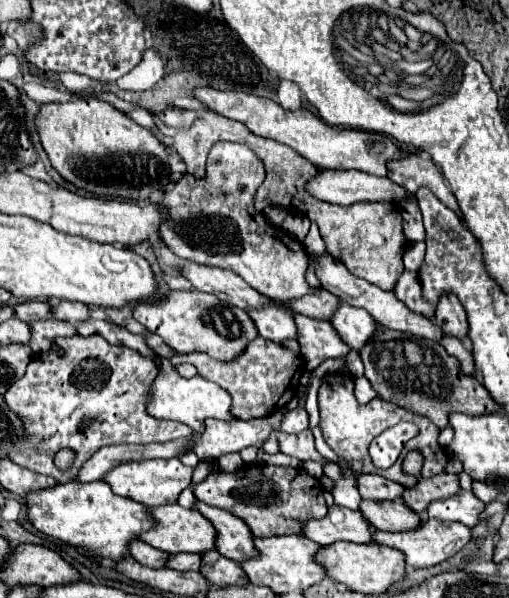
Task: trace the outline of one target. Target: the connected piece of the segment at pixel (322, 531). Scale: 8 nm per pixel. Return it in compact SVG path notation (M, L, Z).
M331 506L321 520L309 520L303 532L317 544L329 546L339 540L373 542L373 528L359 510Z

